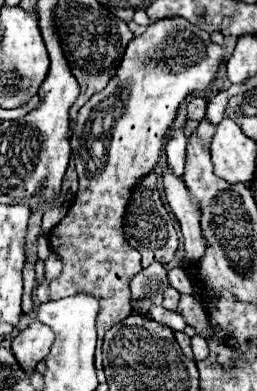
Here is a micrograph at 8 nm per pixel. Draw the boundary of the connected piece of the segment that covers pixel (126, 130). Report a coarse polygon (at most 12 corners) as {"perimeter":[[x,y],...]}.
{"perimeter":[[183,18],[135,36],[79,110],[53,300],[97,296],[97,354],[141,256],[127,196],[223,48]]}

